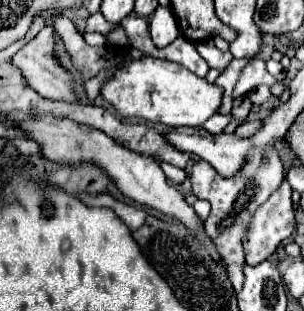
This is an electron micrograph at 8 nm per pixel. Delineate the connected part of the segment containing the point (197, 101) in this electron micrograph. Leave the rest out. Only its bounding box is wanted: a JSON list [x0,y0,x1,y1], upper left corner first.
[102,57,222,127]

